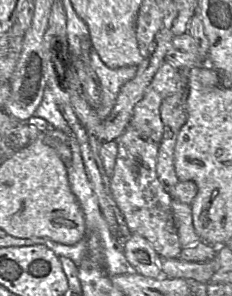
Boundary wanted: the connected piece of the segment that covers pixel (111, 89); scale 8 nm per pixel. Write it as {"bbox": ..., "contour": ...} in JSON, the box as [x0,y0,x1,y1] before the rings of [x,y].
{"bbox":[87,38,138,120],"contour":[[[89,38],[87,39],[87,45],[89,46],[90,63],[101,87],[101,104],[97,110],[97,115],[100,120],[104,120],[111,113],[122,86],[135,76],[138,66],[109,68],[92,48]]]}

